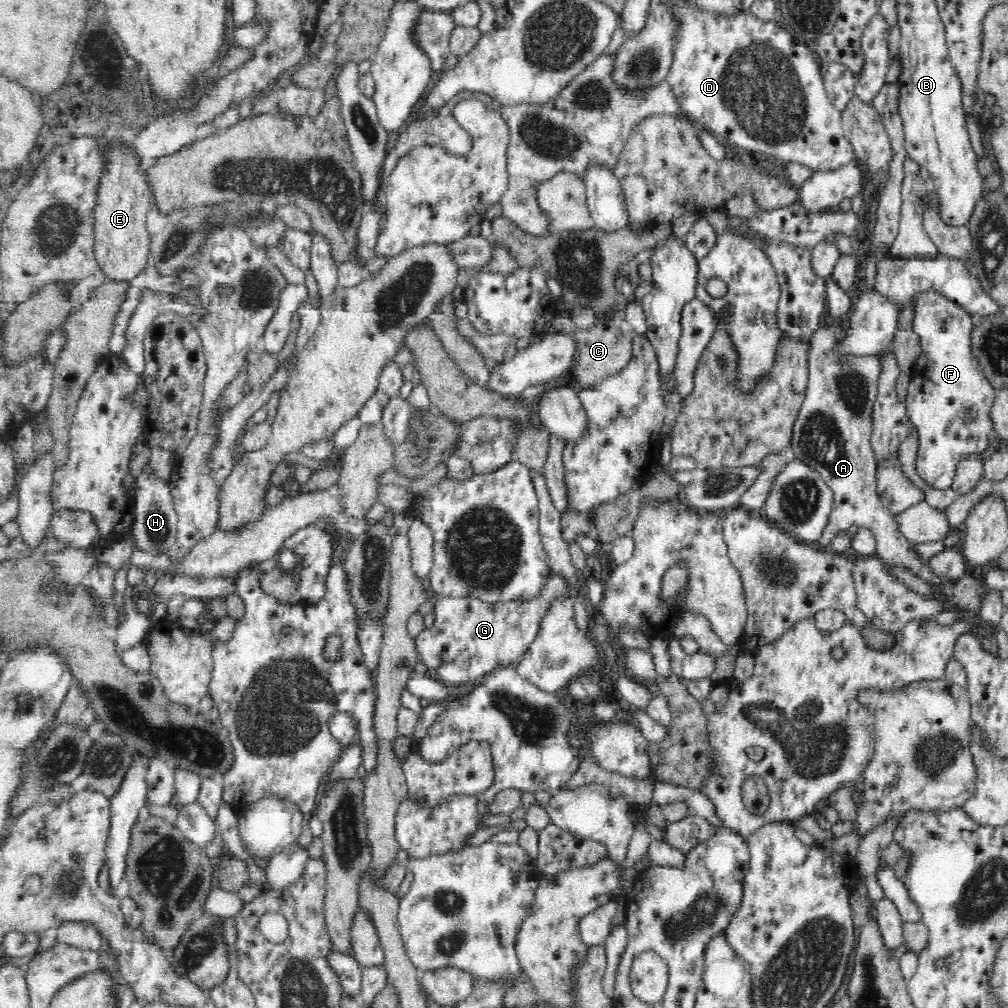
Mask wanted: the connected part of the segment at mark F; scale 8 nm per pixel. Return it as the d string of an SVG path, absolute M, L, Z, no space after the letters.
M933 288L919 294L914 330L920 335L922 350L912 370L909 371L910 382L906 388L904 408L911 429L914 429L914 434L918 438L916 471L928 485L940 490L951 489L959 464L965 463L972 456L980 457L990 446L1002 443L998 425L994 422L992 414L996 389L986 378L970 350L968 338L973 317L962 305Z

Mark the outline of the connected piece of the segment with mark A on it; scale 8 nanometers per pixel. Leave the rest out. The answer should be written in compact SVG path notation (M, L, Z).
M820 328L812 335L806 348L806 376L807 384L803 395L803 402L798 413L793 429L792 450L795 461L800 461L810 466L821 475L821 478L834 490L837 498L836 508L830 515L828 526L816 541L819 549L816 552L831 552L831 544L840 532L849 528L852 524L858 527L869 528L875 535L875 556L882 560L888 567L902 568L912 572L916 578L924 580L938 592L936 596L943 609L956 610L966 618L976 620L981 615L985 598L999 591L992 588L984 579L984 575L978 572L962 574L955 580L949 576L938 576L934 569L925 562L918 552L914 550L914 544L906 540L894 524L894 514L880 503L875 484L875 453L871 448L871 435L873 432L873 406L878 396L878 374L880 363L876 355L860 356L853 352L846 352L841 348L838 334L831 329Z

